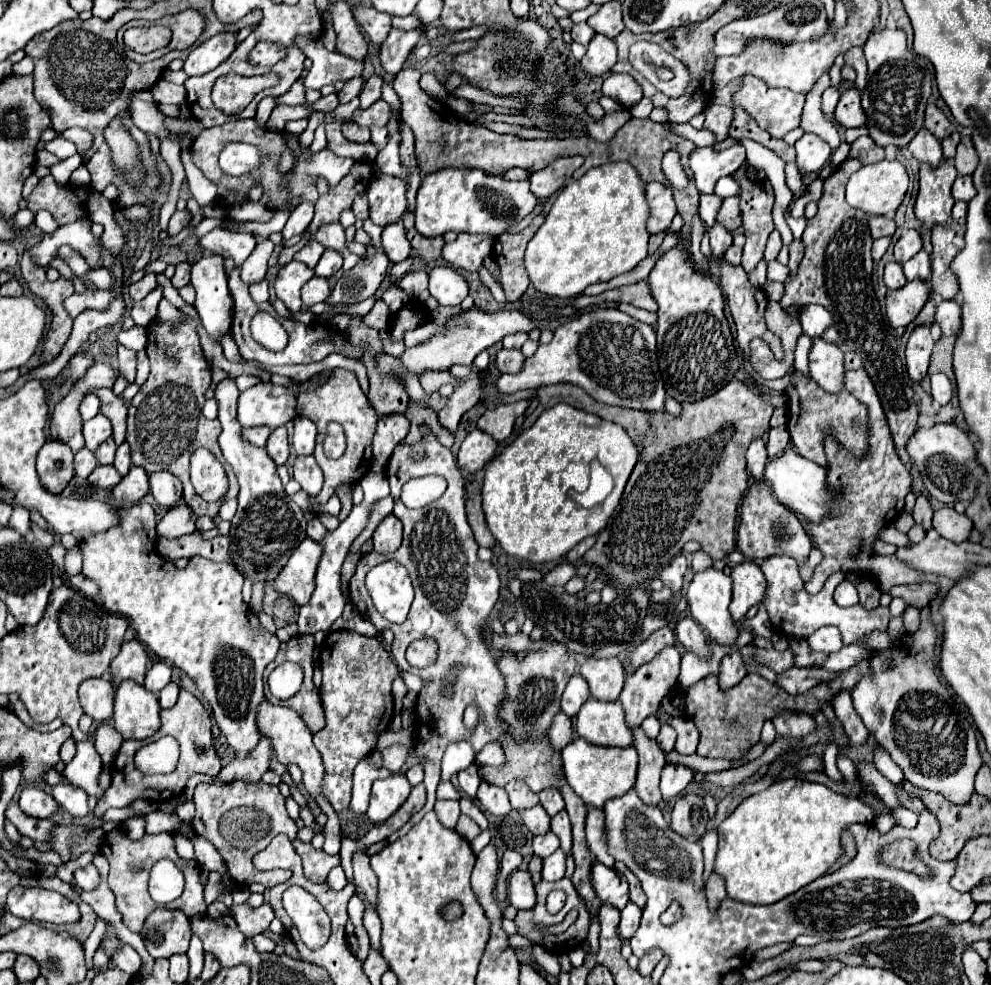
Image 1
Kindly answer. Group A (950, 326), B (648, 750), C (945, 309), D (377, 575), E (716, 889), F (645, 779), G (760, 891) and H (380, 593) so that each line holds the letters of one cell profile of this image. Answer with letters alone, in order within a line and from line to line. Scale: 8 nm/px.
A C
B F
D H
E
G

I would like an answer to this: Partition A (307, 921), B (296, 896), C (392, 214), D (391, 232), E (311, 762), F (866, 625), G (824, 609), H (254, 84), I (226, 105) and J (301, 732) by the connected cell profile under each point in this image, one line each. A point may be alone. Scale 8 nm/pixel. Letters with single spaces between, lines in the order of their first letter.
A B
C
D
E J
F G
H I

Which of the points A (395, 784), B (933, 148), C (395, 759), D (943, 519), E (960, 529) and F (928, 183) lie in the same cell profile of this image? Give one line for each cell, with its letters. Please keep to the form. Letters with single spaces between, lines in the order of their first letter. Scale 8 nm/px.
A
B
C
D E
F

